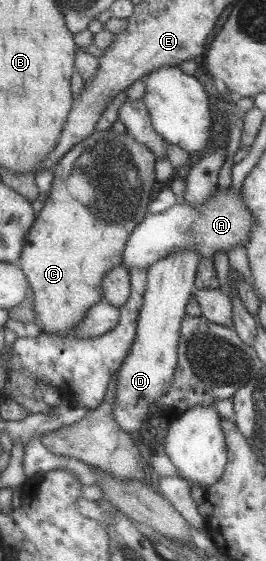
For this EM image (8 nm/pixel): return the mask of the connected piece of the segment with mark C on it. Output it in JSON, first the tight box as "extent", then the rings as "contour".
{"extent":[18,129,157,334],"contour":[[[106,129],[104,131],[94,130],[91,135],[83,138],[79,144],[75,144],[69,152],[65,152],[65,156],[51,168],[53,171],[52,185],[44,200],[43,208],[39,210],[35,221],[33,221],[33,225],[31,225],[31,228],[29,228],[29,231],[27,231],[24,237],[23,248],[21,249],[18,263],[30,286],[32,309],[35,313],[36,321],[40,324],[41,332],[63,334],[70,328],[75,328],[84,319],[88,308],[102,299],[102,278],[108,270],[121,264],[127,237],[147,214],[149,198],[153,197],[154,190],[157,188],[153,172],[155,162],[155,157],[153,157],[151,151],[147,147],[135,143],[135,140],[131,139],[131,136],[128,136],[126,131],[113,132]]]}

